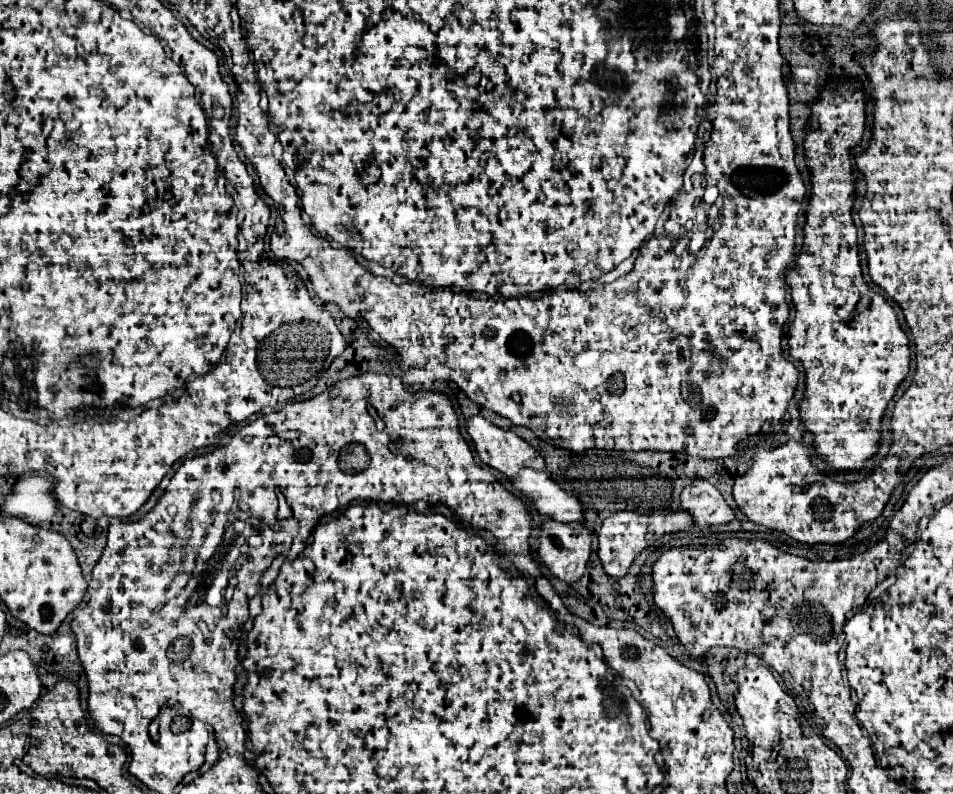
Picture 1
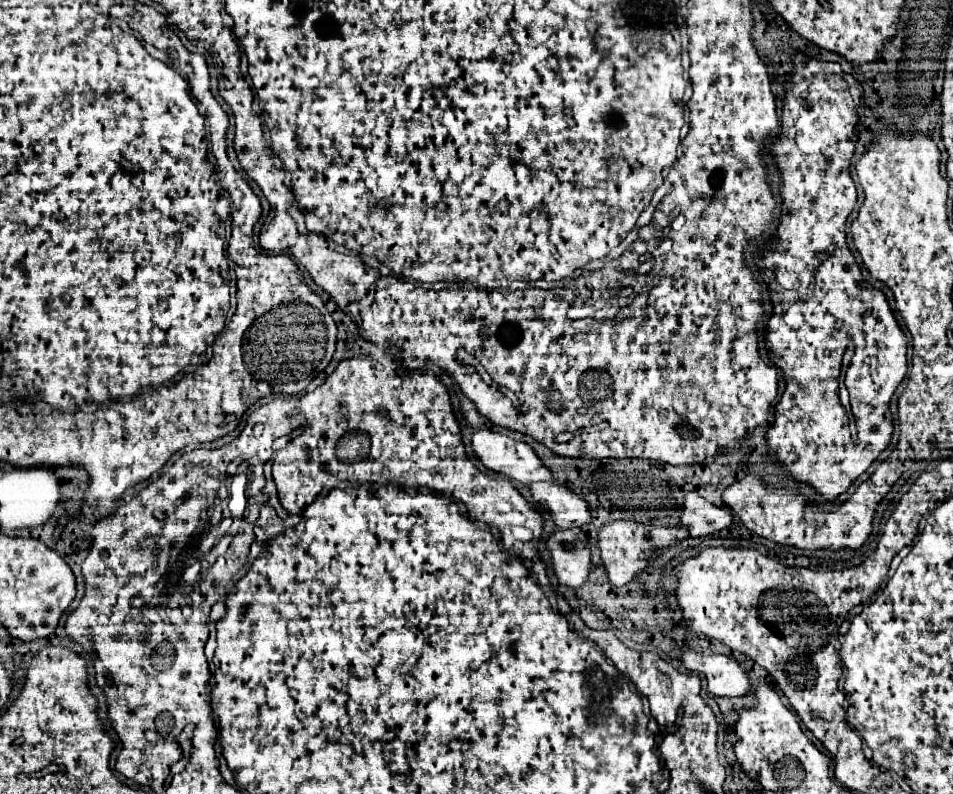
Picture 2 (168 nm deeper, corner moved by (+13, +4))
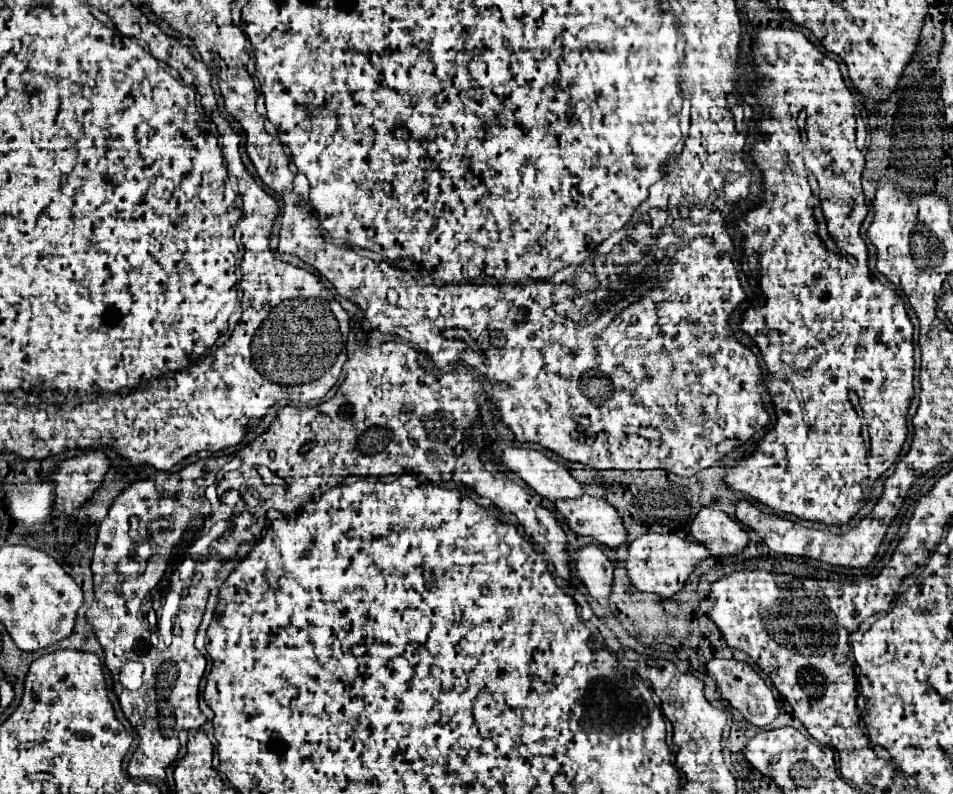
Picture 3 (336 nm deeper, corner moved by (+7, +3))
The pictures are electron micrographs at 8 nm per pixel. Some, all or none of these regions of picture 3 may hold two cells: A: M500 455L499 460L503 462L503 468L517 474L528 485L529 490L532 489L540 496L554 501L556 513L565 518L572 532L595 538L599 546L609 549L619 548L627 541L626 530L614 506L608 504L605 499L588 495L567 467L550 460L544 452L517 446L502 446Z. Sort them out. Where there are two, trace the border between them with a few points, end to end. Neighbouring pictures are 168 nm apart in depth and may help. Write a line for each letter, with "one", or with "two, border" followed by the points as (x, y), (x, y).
A: two, border (584, 491), (580, 496), (574, 498), (553, 500)

